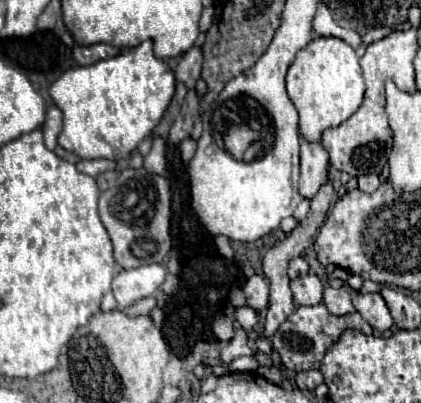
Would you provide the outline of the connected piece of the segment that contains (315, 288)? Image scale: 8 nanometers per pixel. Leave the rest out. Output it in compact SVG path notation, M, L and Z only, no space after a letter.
M306 275L290 281L290 289L294 293L294 303L300 305L318 305L322 303L324 285L316 275Z

